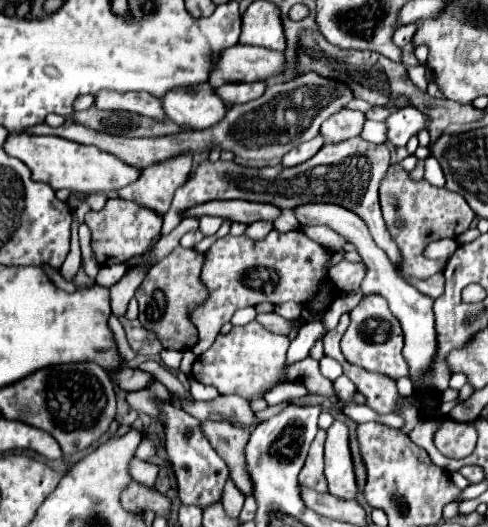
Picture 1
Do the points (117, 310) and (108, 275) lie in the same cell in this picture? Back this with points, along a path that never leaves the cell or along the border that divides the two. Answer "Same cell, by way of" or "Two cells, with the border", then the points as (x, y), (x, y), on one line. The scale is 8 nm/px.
Two cells, with the border (109, 289), (112, 288), (114, 284), (117, 284), (123, 278), (123, 276), (126, 274), (130, 266)

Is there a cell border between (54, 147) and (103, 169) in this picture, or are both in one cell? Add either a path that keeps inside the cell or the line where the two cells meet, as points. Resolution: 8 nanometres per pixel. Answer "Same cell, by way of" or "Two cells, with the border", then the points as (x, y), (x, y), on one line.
Same cell, by way of (79, 162)

